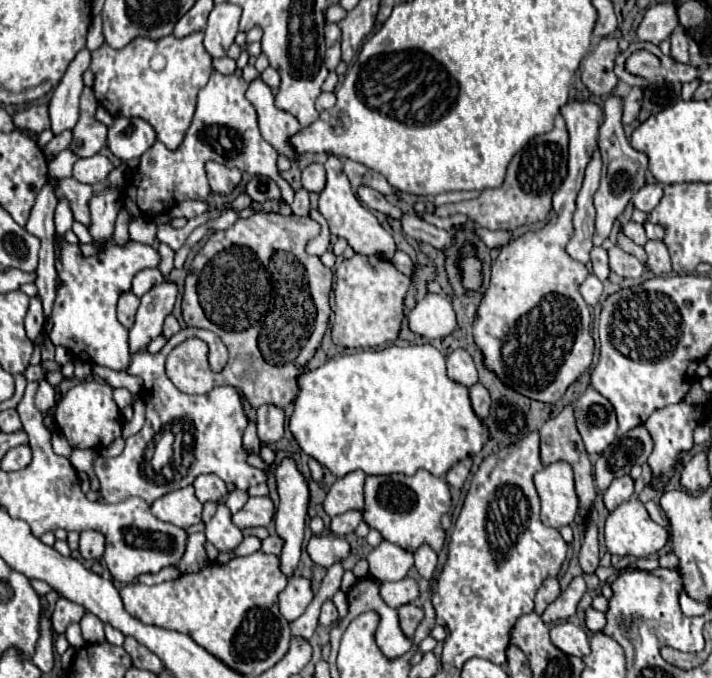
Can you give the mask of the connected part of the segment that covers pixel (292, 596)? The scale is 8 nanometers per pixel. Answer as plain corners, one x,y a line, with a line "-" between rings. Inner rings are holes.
292,577
286,589
280,593
280,611
292,623
298,619
310,605
314,593
310,589
310,581
304,577

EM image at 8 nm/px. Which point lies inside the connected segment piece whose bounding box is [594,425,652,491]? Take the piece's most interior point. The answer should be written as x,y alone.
634,447

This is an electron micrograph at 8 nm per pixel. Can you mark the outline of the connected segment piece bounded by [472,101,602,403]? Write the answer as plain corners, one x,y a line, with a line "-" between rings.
572,101
562,107
562,117
566,119
566,127
570,133
568,147
568,175
552,197
554,219
550,219
544,227
532,229
506,247
502,247
498,259
492,263
490,285
482,295
480,307
476,311
476,319
472,323
472,339
482,355
482,363
488,371
492,371
504,385
512,387
520,395
540,401
540,403
556,403
566,389
592,365
594,357
594,339
590,335
592,313
584,297
580,295
580,285
588,277
588,269
584,263
574,261
566,253
566,245
574,233
572,215
576,209
576,195
582,185
584,169
590,161
590,153
594,151
598,139
598,127
602,121
602,109
588,101

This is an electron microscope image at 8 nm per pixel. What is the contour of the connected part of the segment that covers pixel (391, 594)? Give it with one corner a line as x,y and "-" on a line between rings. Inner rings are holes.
404,577
400,581
394,581
394,583
388,583
388,581
378,581
380,585
380,593
382,593
382,599
390,605
390,607
400,607
400,605
406,605
406,603
412,603
418,599
420,595
420,589
418,589
418,583
410,577

